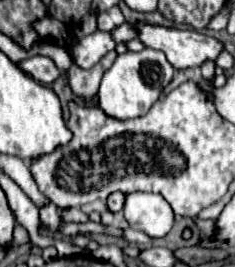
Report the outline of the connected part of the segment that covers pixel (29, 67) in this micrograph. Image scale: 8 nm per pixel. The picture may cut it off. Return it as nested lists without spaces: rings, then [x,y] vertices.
[[[40,54],[20,60],[18,68],[42,84],[52,84],[60,76],[60,70],[56,68],[56,64],[48,56],[40,56]]]

